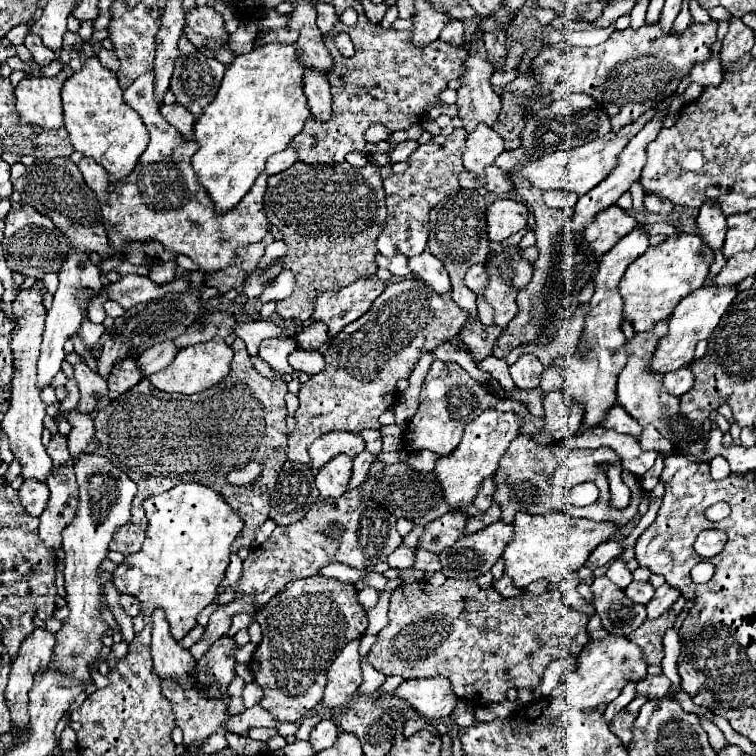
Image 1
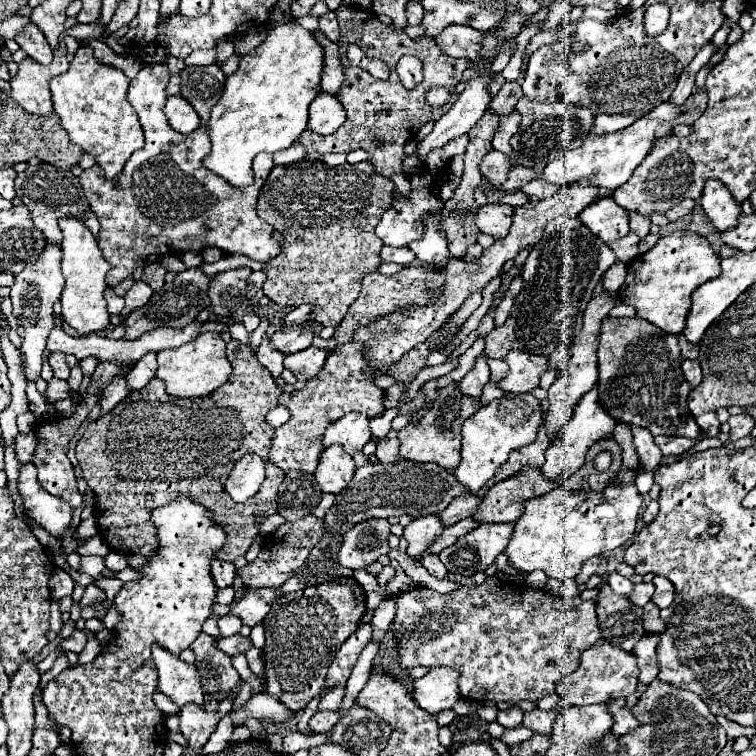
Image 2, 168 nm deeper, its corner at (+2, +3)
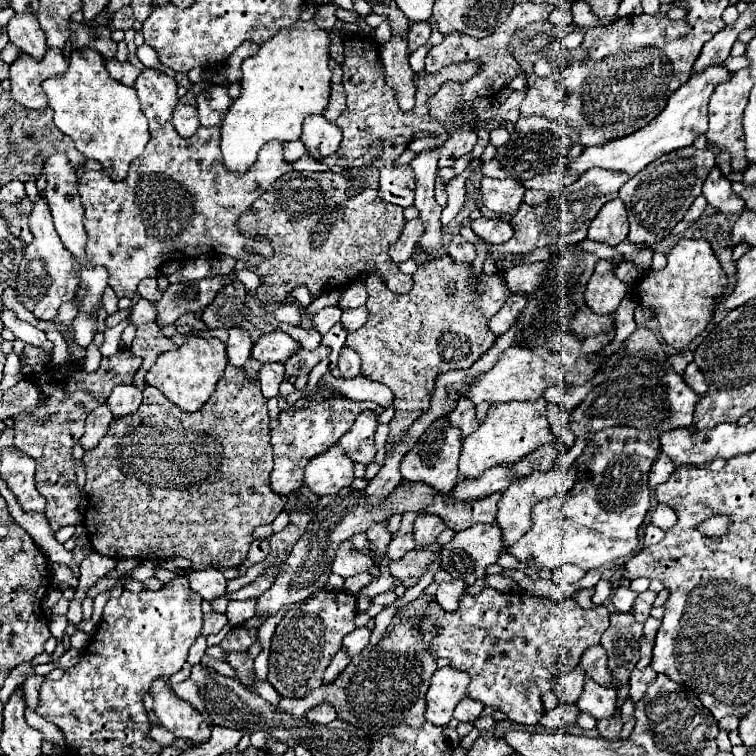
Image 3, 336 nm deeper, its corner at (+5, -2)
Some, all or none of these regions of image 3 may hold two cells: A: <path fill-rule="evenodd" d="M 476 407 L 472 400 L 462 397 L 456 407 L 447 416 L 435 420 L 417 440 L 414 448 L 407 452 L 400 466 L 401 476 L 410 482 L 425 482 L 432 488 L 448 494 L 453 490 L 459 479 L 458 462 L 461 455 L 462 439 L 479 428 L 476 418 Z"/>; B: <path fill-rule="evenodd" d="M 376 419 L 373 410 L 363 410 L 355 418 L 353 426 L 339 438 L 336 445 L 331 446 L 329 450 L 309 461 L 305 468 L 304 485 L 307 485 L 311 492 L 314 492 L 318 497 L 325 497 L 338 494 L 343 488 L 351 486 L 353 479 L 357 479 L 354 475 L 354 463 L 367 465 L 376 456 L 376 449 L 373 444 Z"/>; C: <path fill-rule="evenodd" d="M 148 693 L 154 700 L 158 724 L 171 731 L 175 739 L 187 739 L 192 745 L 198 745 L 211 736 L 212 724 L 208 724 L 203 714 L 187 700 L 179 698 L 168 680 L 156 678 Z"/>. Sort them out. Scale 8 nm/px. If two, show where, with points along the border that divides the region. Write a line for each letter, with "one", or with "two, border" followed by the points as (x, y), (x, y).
A: two, border (449, 415), (448, 419), (458, 427), (462, 438)
B: two, border (335, 445), (344, 454), (354, 462)
C: one

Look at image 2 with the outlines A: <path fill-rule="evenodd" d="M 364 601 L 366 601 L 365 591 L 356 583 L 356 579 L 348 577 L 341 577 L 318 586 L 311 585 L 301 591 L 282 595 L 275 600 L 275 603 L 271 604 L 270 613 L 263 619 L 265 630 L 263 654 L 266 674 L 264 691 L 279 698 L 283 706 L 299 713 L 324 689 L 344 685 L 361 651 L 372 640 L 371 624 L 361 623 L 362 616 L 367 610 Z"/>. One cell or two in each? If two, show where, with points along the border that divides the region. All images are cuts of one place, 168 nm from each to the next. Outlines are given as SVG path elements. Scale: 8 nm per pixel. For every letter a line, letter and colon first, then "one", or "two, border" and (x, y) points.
A: two, border (360, 622), (335, 653), (326, 671), (324, 688)

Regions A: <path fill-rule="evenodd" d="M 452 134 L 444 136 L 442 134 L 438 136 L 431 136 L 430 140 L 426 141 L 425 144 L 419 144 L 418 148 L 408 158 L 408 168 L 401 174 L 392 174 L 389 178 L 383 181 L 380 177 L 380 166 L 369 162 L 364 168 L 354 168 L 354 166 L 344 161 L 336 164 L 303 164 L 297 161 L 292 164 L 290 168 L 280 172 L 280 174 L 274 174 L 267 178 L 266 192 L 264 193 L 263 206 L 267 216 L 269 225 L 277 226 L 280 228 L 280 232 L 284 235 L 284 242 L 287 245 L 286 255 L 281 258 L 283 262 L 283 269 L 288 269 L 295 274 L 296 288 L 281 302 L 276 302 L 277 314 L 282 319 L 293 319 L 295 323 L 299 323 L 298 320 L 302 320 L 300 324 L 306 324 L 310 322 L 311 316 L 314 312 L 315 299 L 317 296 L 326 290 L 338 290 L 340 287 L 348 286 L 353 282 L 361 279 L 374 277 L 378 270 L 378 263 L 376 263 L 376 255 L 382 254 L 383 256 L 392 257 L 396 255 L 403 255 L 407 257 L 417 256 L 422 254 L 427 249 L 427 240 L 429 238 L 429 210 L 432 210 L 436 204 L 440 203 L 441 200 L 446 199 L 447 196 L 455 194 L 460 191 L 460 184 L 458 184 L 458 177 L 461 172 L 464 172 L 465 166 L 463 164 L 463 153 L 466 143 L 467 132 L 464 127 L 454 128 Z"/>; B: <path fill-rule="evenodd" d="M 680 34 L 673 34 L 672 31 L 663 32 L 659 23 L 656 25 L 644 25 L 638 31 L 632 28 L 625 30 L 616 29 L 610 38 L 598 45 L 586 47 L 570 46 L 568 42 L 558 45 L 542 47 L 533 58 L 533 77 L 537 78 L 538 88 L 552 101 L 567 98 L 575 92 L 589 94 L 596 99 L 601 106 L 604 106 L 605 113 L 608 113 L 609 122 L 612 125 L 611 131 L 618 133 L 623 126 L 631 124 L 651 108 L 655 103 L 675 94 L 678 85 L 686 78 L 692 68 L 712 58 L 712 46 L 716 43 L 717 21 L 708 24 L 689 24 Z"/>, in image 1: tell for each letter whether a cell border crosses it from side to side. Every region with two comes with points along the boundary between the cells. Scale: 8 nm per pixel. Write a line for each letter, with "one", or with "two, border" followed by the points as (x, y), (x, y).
A: two, border (383, 181), (386, 216), (382, 230), (375, 242), (379, 252)
B: one

